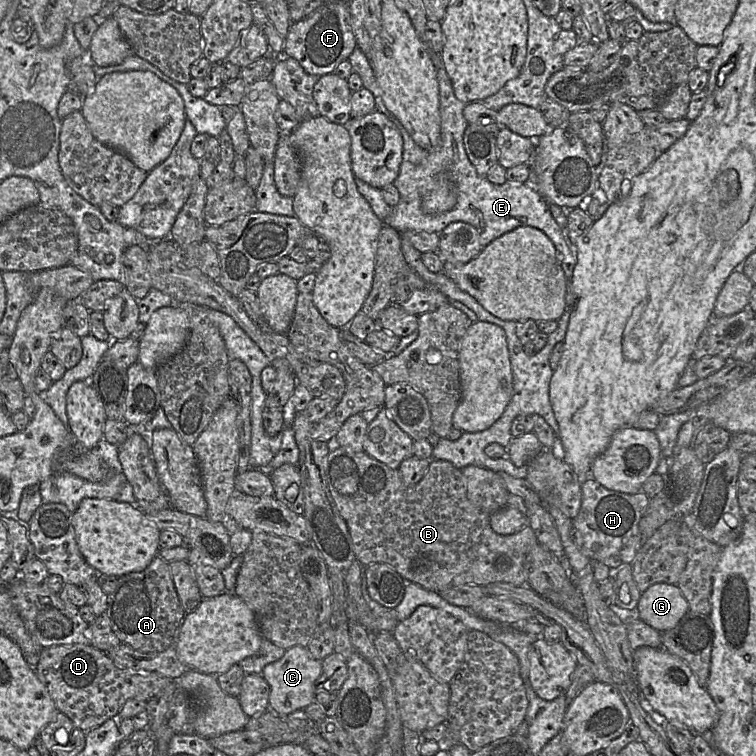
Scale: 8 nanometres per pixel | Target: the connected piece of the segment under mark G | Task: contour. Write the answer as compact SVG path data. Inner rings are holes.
M656 583L641 593L636 610L639 619L662 633L678 624L689 604L677 585Z

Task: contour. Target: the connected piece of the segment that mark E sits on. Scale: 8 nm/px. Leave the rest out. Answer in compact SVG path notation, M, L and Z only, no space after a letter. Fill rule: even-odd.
M357 46L350 54L348 61L352 66L352 72L360 76L363 87L374 96L375 110L384 114L395 125L403 140L399 174L392 183L399 192L400 200L392 208L391 214L383 220L384 225L394 228L399 233L415 230L434 232L439 235L450 223L466 222L478 231L482 248L486 247L494 239L518 227L534 227L545 233L553 242L565 276L568 280L571 279L576 265L576 258L567 245L561 228L551 214L549 203L530 183L506 181L502 185L492 184L486 177L480 176L469 161L463 145L463 134L468 125L463 116L463 109L466 104L455 97L451 80L444 69L443 63L442 66L436 69L439 90L440 138L435 147L425 150L413 141L403 125L385 107L382 100L382 90L378 85L371 65ZM435 175L448 175L448 179L456 185L457 203L448 212L430 215L424 213L421 208L421 187L425 186Z

